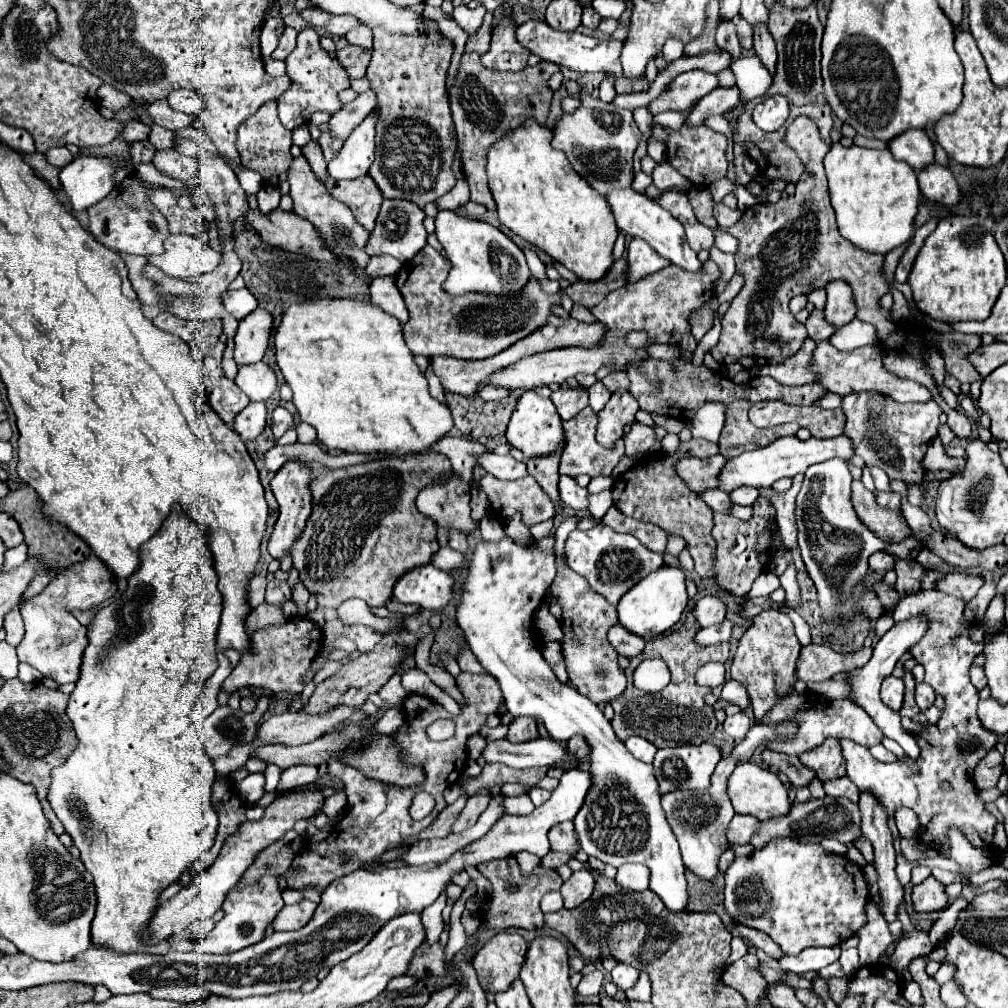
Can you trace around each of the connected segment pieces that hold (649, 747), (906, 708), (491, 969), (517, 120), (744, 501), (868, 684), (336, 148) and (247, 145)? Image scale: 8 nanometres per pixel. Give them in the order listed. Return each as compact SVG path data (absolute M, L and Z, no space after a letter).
M632 736L628 742L626 742L626 748L630 750L630 754L642 762L652 762L654 760L654 754L656 754L656 746L640 736Z
M906 670L904 676L904 684L906 684L906 694L904 694L904 704L900 708L900 716L908 716L908 718L916 718L920 714L920 708L914 702L914 678L910 674L910 670Z
M500 932L490 938L472 960L480 986L488 994L508 990L520 978L526 952L528 942L516 932Z
M464 52L456 86L450 90L450 108L462 148L462 172L470 186L470 200L484 204L488 210L496 208L486 178L486 152L496 140L502 140L528 118L534 118L538 124L546 122L552 100L552 90L546 82L556 72L558 66L552 62L540 62L540 66L528 66L520 72L496 72L482 66L478 52Z
M740 486L740 488L734 488L730 492L732 502L740 506L752 506L754 500L758 500L758 496L760 496L758 488L752 488L752 486Z
M920 616L920 618L910 618L910 620L906 620L906 622L896 624L892 630L888 630L888 632L876 642L874 654L872 654L870 662L864 664L862 668L854 668L852 672L848 672L848 678L846 678L846 682L850 684L850 700L852 700L854 704L858 704L860 708L864 708L864 710L868 712L868 716L870 716L870 718L878 724L878 728L884 732L884 736L896 740L896 742L904 748L904 752L906 752L910 758L918 758L920 748L918 748L914 736L912 736L910 732L906 732L906 730L900 726L900 716L898 716L894 710L890 710L886 704L882 704L882 700L880 700L880 684L882 684L882 680L884 680L886 676L892 674L894 664L900 660L900 656L902 656L906 650L910 650L910 646L916 644L916 642L924 636L926 628L928 628L928 622L926 622L924 616Z
M322 124L320 126L322 128L322 136L320 136L320 146L322 146L322 150L324 150L324 158L326 158L326 162L330 162L338 152L340 152L340 148L342 148L342 140L332 140L332 136L328 136L328 124Z
M270 100L268 104L264 104L254 116L250 116L238 128L236 146L246 168L258 172L268 186L280 186L286 180L286 170L288 170L288 164L292 162L292 154L290 154L292 132L282 126L278 112L276 112L276 100Z

